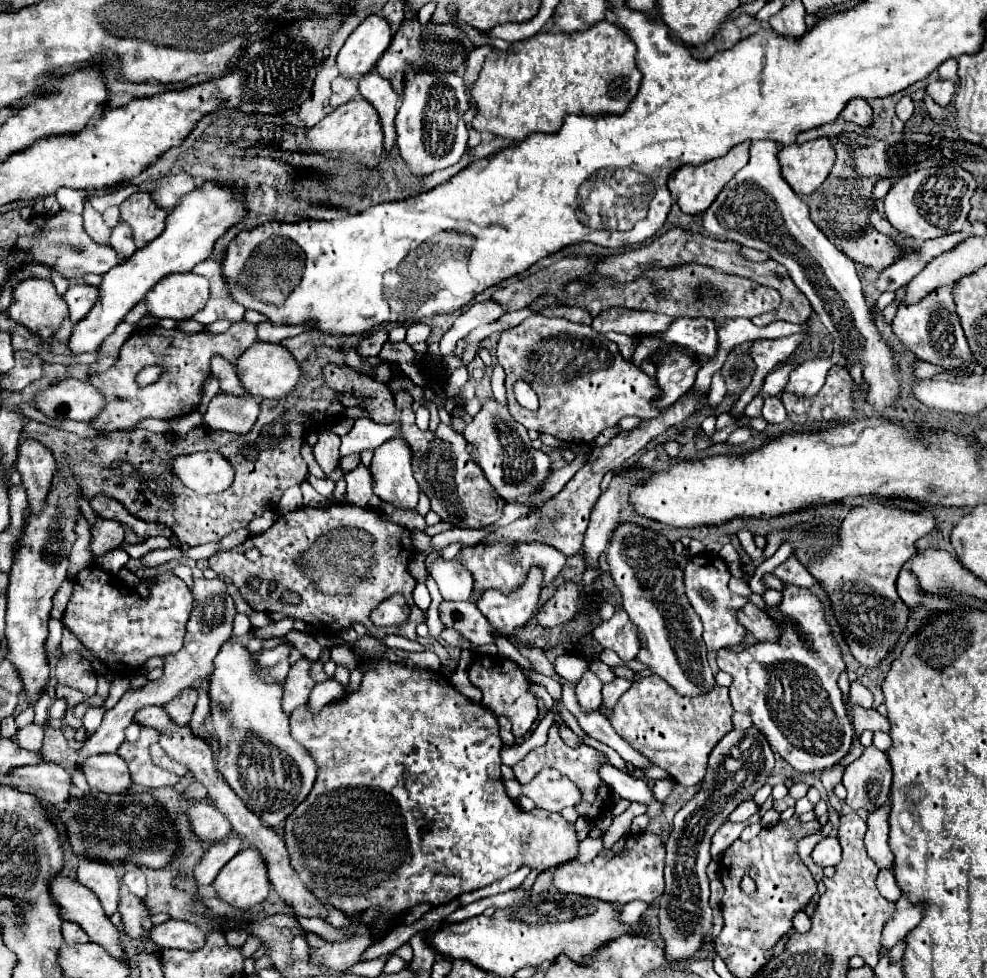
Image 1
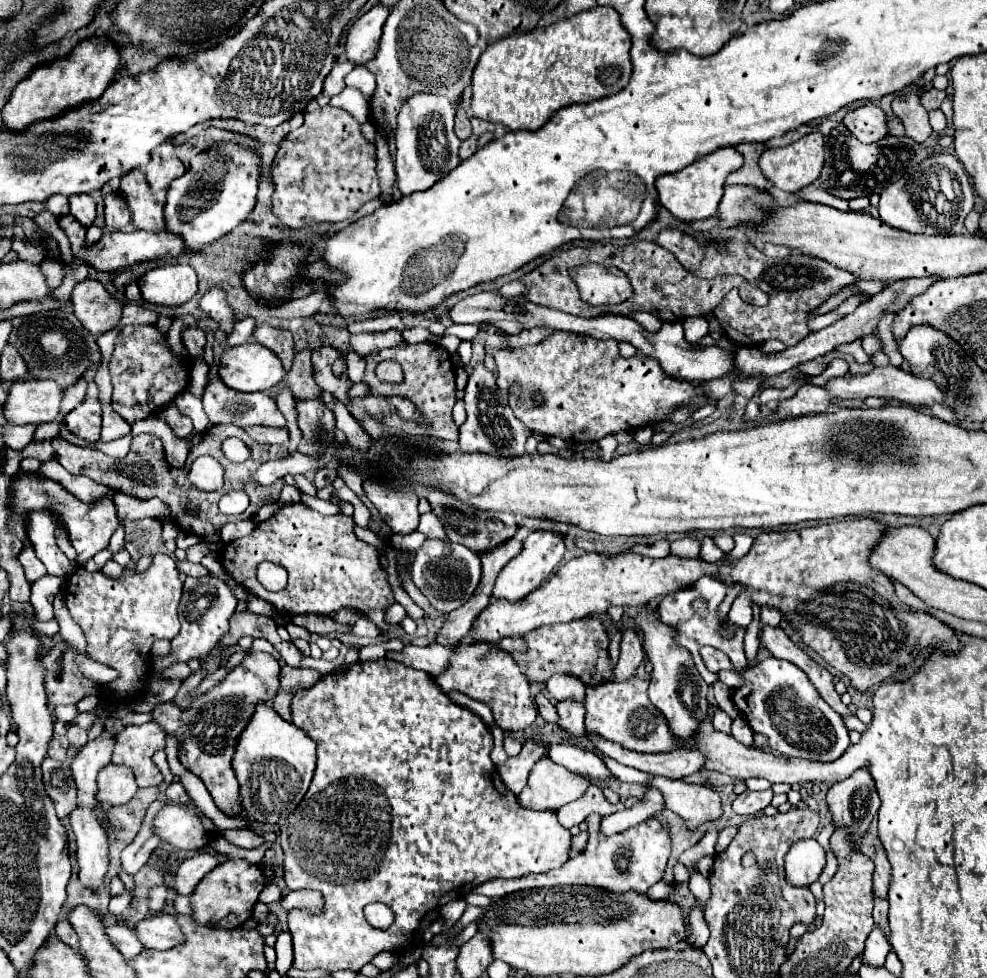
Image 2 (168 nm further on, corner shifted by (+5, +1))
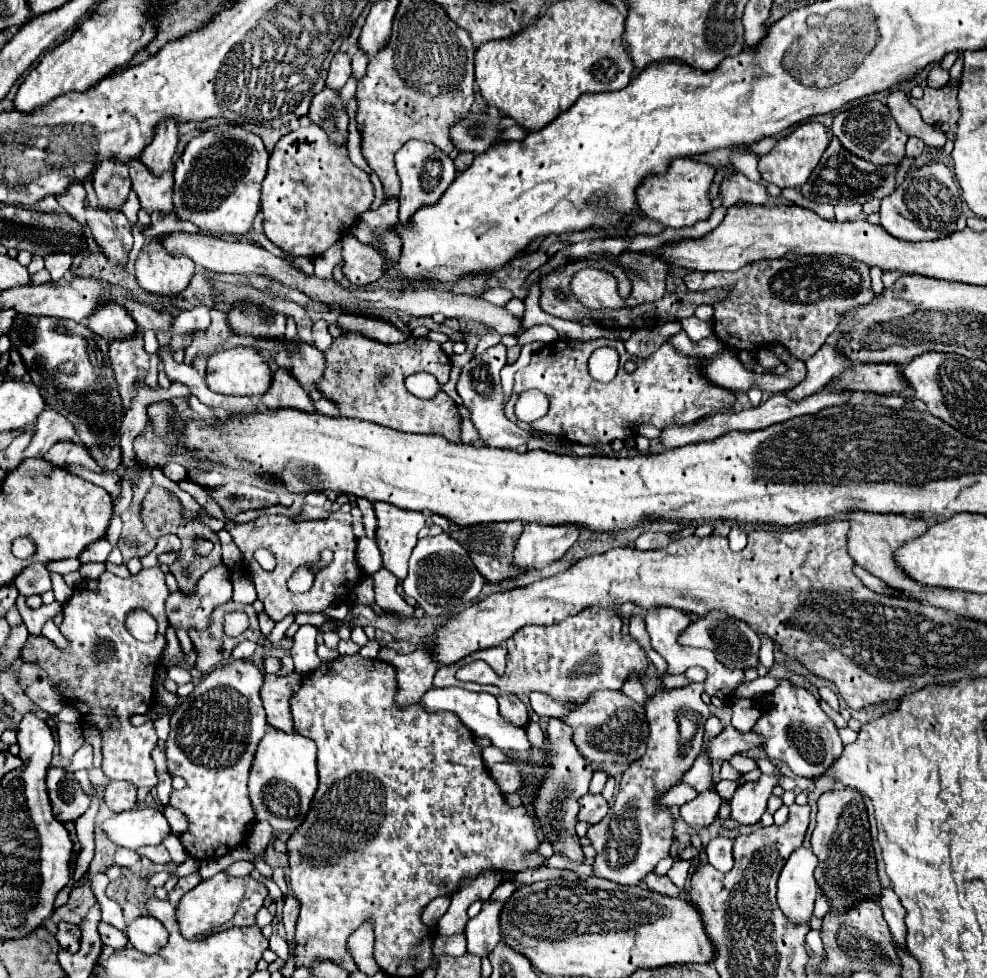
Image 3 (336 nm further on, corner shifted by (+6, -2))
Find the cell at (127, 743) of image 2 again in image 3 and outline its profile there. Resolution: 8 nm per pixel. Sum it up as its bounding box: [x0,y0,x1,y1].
[22,567,170,787]

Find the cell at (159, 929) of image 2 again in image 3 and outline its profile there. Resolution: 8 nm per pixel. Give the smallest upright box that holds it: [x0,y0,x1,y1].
[126,917,168,955]

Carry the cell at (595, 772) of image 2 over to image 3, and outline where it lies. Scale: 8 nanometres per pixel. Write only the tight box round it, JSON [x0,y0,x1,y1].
[420,687,544,765]

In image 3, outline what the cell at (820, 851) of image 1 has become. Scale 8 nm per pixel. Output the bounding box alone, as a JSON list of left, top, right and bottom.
[778,847,818,923]

